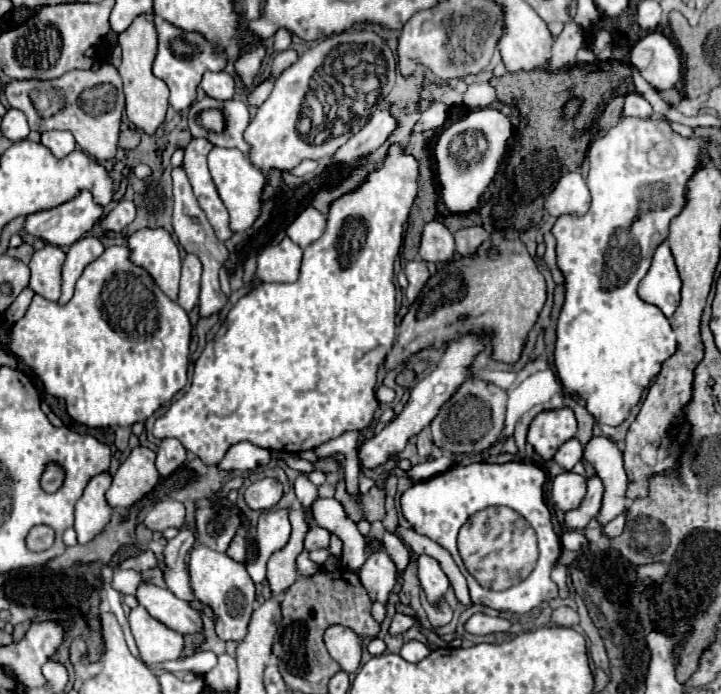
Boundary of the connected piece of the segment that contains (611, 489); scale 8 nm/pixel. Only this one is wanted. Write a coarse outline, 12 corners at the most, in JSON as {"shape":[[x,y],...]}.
{"shape":[[598,436],[584,458],[604,482],[596,520],[604,526],[628,506],[622,450]]}

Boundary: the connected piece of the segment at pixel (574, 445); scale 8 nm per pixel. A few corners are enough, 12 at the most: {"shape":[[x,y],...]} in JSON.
{"shape":[[572,438],[558,450],[554,462],[570,472],[582,458],[582,446]]}

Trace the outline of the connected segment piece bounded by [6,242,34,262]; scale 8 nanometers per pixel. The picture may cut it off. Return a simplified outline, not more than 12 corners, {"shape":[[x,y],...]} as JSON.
{"shape":[[22,244],[10,248],[8,256],[28,262],[34,254],[34,246]]}

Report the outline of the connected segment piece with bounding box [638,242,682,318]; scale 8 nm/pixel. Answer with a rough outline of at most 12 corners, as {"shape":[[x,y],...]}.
{"shape":[[668,242],[654,252],[638,286],[644,302],[670,318],[682,282]]}

